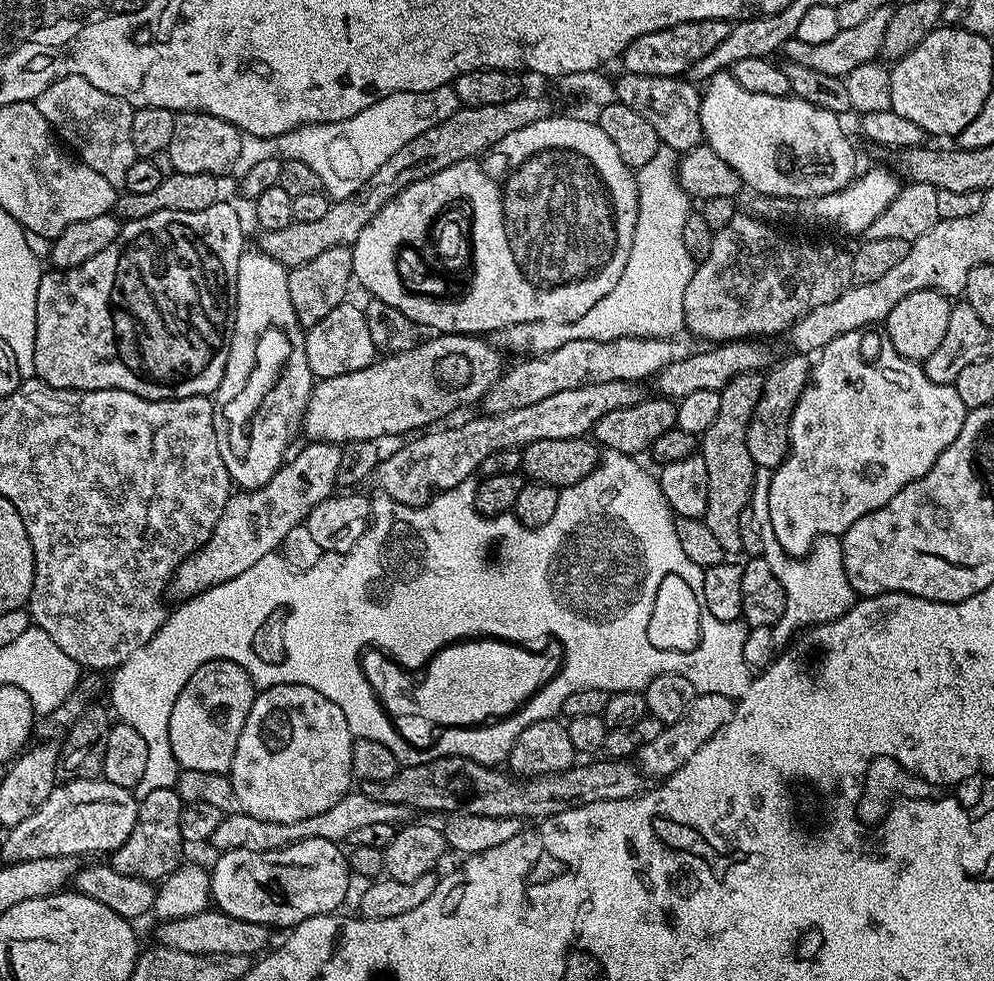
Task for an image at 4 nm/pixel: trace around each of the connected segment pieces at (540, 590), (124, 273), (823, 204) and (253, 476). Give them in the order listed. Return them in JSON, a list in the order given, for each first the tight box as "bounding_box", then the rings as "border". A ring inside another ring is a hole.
[{"bounding_box":[110,452,753,801],"border":[[[608,452],[605,457],[605,460],[603,457],[597,463],[593,472],[586,474],[586,478],[582,478],[574,486],[560,489],[558,510],[554,510],[554,518],[550,518],[550,522],[546,522],[546,526],[541,528],[526,530],[524,523],[511,514],[487,518],[481,516],[476,509],[476,489],[471,483],[459,484],[445,492],[435,493],[432,499],[427,504],[423,504],[421,508],[406,506],[394,498],[376,494],[371,497],[372,518],[368,522],[368,529],[362,534],[362,538],[358,538],[358,542],[349,552],[329,552],[321,555],[318,566],[310,566],[310,570],[305,572],[294,571],[290,566],[286,566],[286,562],[281,556],[273,554],[254,562],[254,566],[250,566],[250,570],[242,570],[242,574],[238,574],[238,578],[230,578],[230,582],[222,582],[218,586],[199,592],[196,596],[187,597],[181,603],[184,604],[181,608],[173,607],[167,622],[160,627],[158,634],[154,634],[154,638],[150,638],[150,642],[146,642],[146,646],[134,650],[134,654],[130,654],[130,658],[126,658],[126,662],[122,662],[120,667],[111,673],[112,680],[110,676],[111,711],[115,715],[116,712],[120,715],[117,716],[119,723],[134,726],[134,730],[138,730],[138,734],[142,734],[143,740],[146,741],[146,770],[142,773],[142,782],[138,782],[138,786],[134,790],[137,801],[146,798],[146,794],[150,794],[153,790],[175,788],[181,769],[174,758],[174,750],[170,750],[170,730],[168,729],[170,710],[174,710],[174,702],[180,691],[186,686],[186,682],[190,682],[190,674],[194,674],[194,670],[198,670],[198,666],[211,660],[229,660],[242,666],[250,674],[252,683],[260,690],[283,684],[301,684],[310,686],[310,690],[318,690],[318,694],[322,694],[322,698],[330,698],[330,702],[334,702],[334,706],[338,706],[338,710],[342,710],[342,715],[346,717],[346,722],[355,739],[382,742],[382,746],[387,746],[390,754],[394,754],[394,758],[404,766],[418,762],[430,762],[434,758],[443,756],[461,756],[489,766],[503,765],[508,759],[518,734],[522,734],[522,730],[526,730],[526,726],[530,726],[534,722],[553,719],[563,709],[566,698],[570,698],[570,694],[574,694],[574,690],[583,688],[597,688],[609,694],[639,692],[647,688],[648,683],[654,678],[667,672],[679,672],[684,674],[687,681],[697,689],[707,690],[710,694],[722,694],[729,698],[740,697],[750,686],[753,677],[743,654],[748,628],[740,620],[731,620],[725,624],[713,622],[708,628],[708,644],[704,644],[704,646],[700,644],[699,661],[694,660],[692,656],[676,658],[675,655],[661,655],[651,645],[656,644],[656,640],[664,640],[664,636],[668,636],[668,640],[680,640],[680,636],[692,636],[692,632],[680,632],[678,626],[676,626],[676,632],[672,632],[674,626],[670,624],[670,619],[652,620],[652,616],[657,603],[658,590],[661,589],[661,581],[664,581],[665,576],[676,572],[680,573],[680,576],[688,578],[690,570],[698,570],[700,567],[694,562],[690,562],[685,551],[682,550],[681,543],[678,542],[674,513],[662,494],[659,479],[653,473],[651,476],[639,464],[639,459],[624,456],[620,452]],[[276,600],[278,600],[278,604],[284,604],[290,610],[288,620],[292,624],[284,626],[284,628],[290,628],[288,632],[284,630],[284,636],[288,638],[284,642],[286,642],[286,646],[294,646],[294,648],[286,648],[286,652],[288,652],[286,664],[282,662],[278,666],[272,666],[272,664],[266,664],[266,662],[274,660],[272,656],[268,660],[264,658],[266,648],[252,648],[254,646],[252,642],[254,640],[264,642],[264,640],[258,640],[258,626],[260,626],[260,622],[266,622],[266,614],[270,614],[276,608]],[[532,632],[536,632],[536,634],[538,632],[553,633],[554,640],[548,640],[541,646],[526,645],[524,641],[514,640],[514,638],[532,638]],[[435,652],[440,653],[429,662],[428,669],[419,677],[424,686],[414,692],[411,681],[417,675],[416,668],[422,667]],[[360,654],[365,654],[366,658],[358,660],[358,664],[362,668],[356,670],[355,656],[360,656]],[[388,656],[394,656],[394,662],[389,662]],[[390,710],[401,714],[418,712],[418,714],[434,718],[434,720],[444,720],[444,722],[450,722],[451,729],[446,730],[446,734],[442,738],[438,738],[438,742],[434,742],[434,746],[418,748],[406,734],[400,734],[396,728],[388,726],[386,718],[388,718]]]},{"bounding_box":[34,202,245,400],"border":[[[221,202],[214,206],[206,206],[206,210],[194,210],[193,212],[183,212],[182,210],[158,210],[158,214],[150,214],[146,218],[127,221],[127,223],[121,227],[118,238],[114,238],[114,242],[110,242],[110,246],[106,246],[106,250],[100,251],[99,254],[94,254],[94,258],[82,262],[82,266],[74,266],[73,268],[52,268],[41,275],[40,281],[38,282],[36,337],[34,338],[35,375],[55,388],[69,388],[70,390],[82,390],[83,392],[93,392],[94,390],[126,390],[130,394],[138,394],[147,400],[181,400],[182,398],[190,398],[191,396],[211,397],[216,389],[221,387],[224,382],[224,371],[226,370],[226,362],[228,361],[228,346],[232,343],[232,317],[236,311],[238,258],[245,250],[244,228],[240,225],[240,216],[236,213],[235,206],[227,204],[227,202]]]},{"bounding_box":[751,168,902,233],"border":[[[872,168],[869,172],[861,171],[842,190],[834,194],[820,196],[816,200],[778,200],[767,196],[757,195],[753,202],[751,211],[760,218],[773,218],[772,216],[805,216],[808,220],[813,220],[816,224],[833,224],[836,228],[841,228],[844,232],[867,233],[870,222],[894,202],[894,198],[900,193],[902,187],[895,171],[887,172],[884,168]]]},{"bounding_box":[244,348,313,490],"border":[[[296,348],[296,352],[292,352],[292,364],[288,364],[288,372],[284,372],[284,380],[280,380],[280,388],[276,388],[276,392],[268,396],[268,404],[264,404],[264,408],[260,408],[260,416],[256,416],[256,432],[252,432],[252,452],[248,452],[248,468],[244,468],[244,490],[260,488],[270,482],[270,478],[274,478],[274,474],[284,463],[289,455],[292,435],[301,427],[313,383],[310,362],[306,362],[306,350]]]}]

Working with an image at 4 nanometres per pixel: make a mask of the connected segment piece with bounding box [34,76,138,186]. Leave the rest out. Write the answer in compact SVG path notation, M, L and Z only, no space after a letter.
M67 76L58 78L53 84L46 86L46 90L42 90L42 94L38 94L34 102L42 118L46 118L57 137L65 145L70 146L80 161L90 166L90 170L98 170L98 174L102 174L106 182L123 186L126 182L126 173L138 158L134 150L134 141L130 138L130 118L134 109L125 100L114 94L106 94L106 90L98 90L98 86L94 86L94 82L86 82L86 78Z

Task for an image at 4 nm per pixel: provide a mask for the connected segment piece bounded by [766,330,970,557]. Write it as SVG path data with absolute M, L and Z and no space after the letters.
M861 330L842 334L842 338L834 338L834 342L821 348L815 357L808 385L805 386L804 392L794 406L794 414L790 418L788 457L771 473L772 481L766 485L768 494L766 524L767 527L772 527L770 534L778 538L778 542L788 551L789 556L806 555L818 536L843 537L844 532L850 530L850 526L854 526L854 522L858 522L858 518L886 506L886 502L890 502L890 498L894 498L894 494L898 494L898 490L902 490L902 486L922 478L922 474L926 474L926 470L930 470L930 466L934 466L934 462L942 454L942 450L946 450L946 446L950 446L950 442L954 442L954 438L958 438L964 420L968 417L970 410L964 405L962 398L958 398L955 384L930 382L930 378L926 378L923 367L917 361L902 358L902 354L898 354L898 350L894 350L887 334L883 331L876 331L880 330Z

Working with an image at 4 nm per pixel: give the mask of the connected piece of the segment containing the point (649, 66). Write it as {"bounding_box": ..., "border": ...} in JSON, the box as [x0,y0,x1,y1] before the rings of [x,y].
{"bounding_box":[623,20,732,77],"border":[[[687,20],[666,30],[654,30],[654,34],[642,34],[642,38],[634,38],[634,42],[626,46],[623,71],[643,76],[683,77],[698,58],[706,58],[710,50],[720,45],[731,29],[732,24],[726,20]]]}

